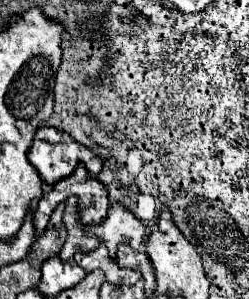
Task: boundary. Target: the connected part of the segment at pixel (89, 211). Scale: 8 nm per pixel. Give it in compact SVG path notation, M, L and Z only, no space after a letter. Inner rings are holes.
M78 165L70 177L54 183L52 189L40 199L38 209L34 211L34 227L38 235L46 229L56 205L68 197L78 197L78 215L82 225L104 223L108 213L108 191L98 179L90 177L82 165Z

